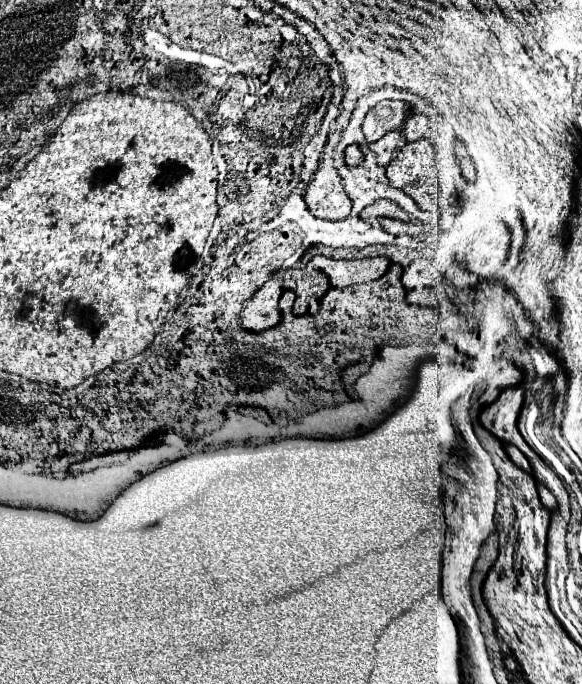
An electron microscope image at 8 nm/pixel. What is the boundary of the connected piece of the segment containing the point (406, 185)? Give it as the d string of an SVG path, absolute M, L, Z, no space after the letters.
M428 138L408 142L386 166L388 184L404 190L422 210L432 210L432 190L438 194L436 152Z

